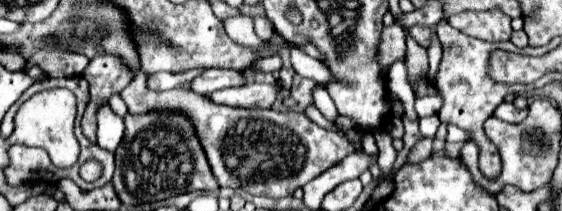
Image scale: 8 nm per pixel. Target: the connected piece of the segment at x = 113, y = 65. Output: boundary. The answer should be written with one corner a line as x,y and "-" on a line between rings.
100,54
96,56
84,70
84,78
90,84
90,102
82,116
82,130
90,142
96,142
96,110
100,104
108,102
108,98
116,92
122,92
126,84
130,84
136,72
130,70
120,56

